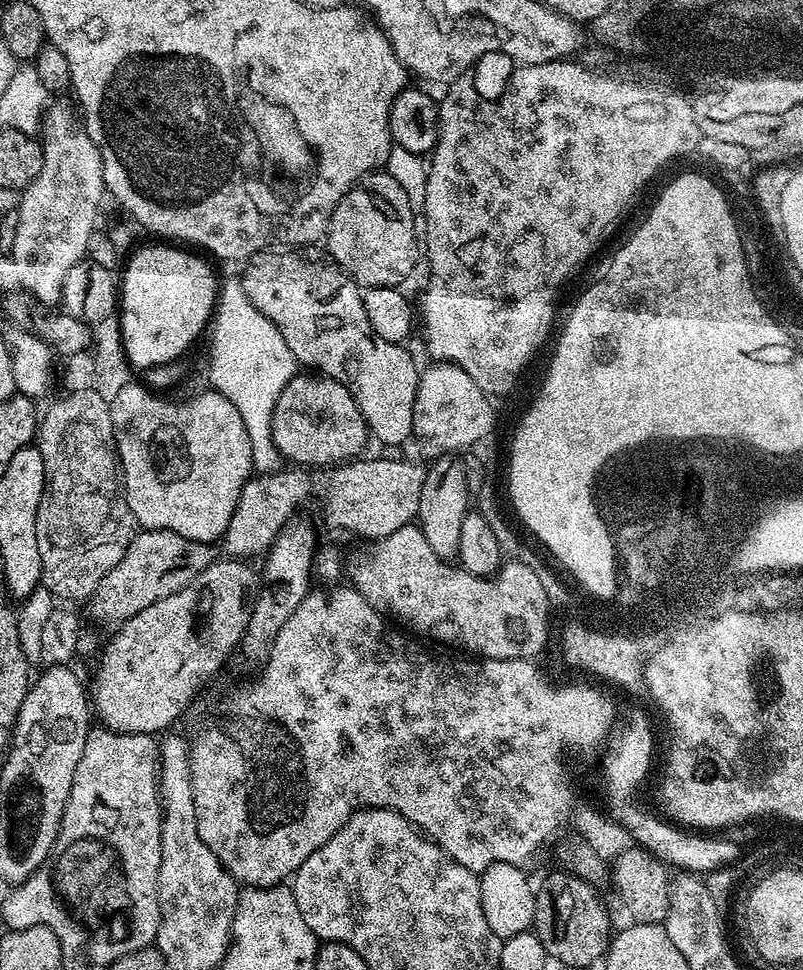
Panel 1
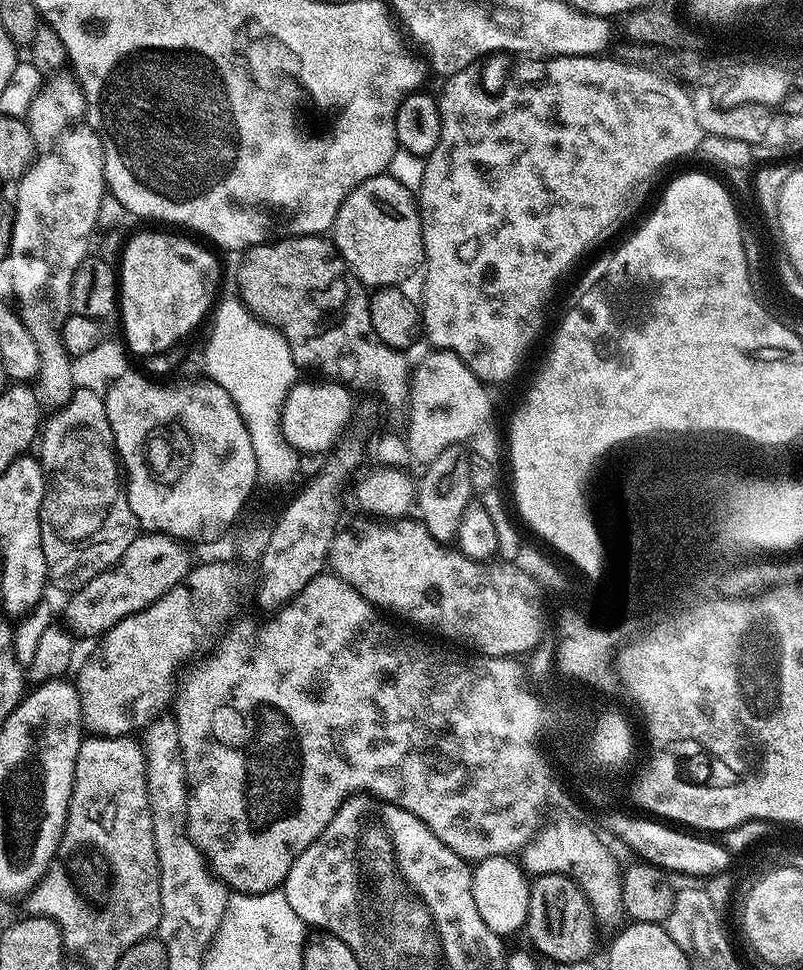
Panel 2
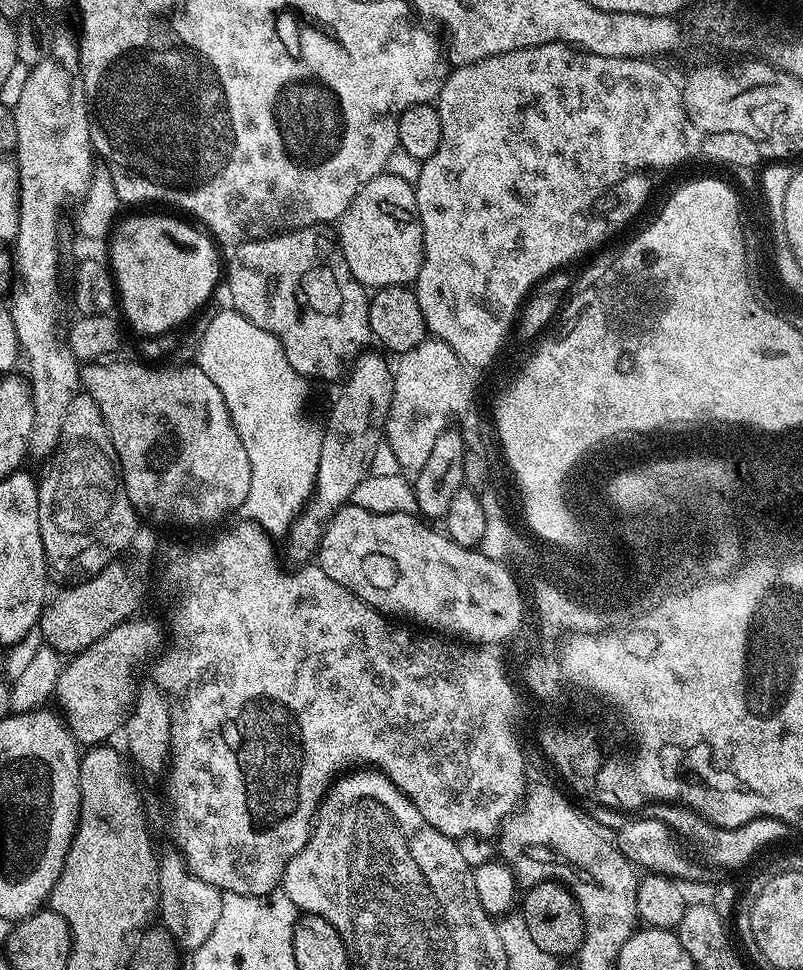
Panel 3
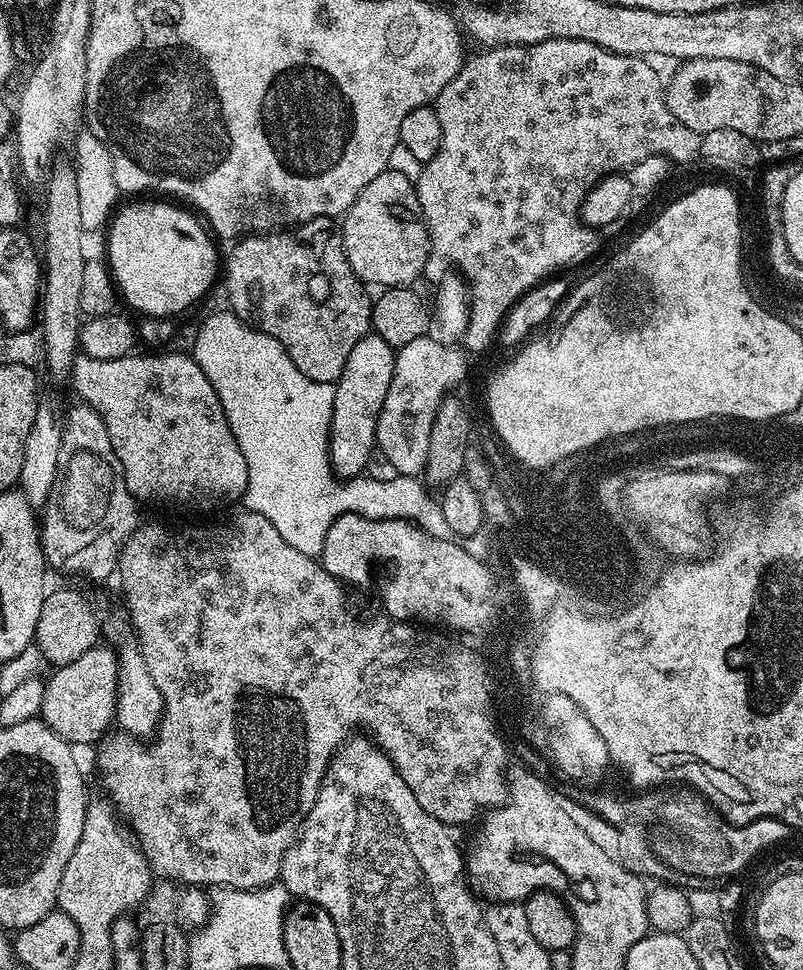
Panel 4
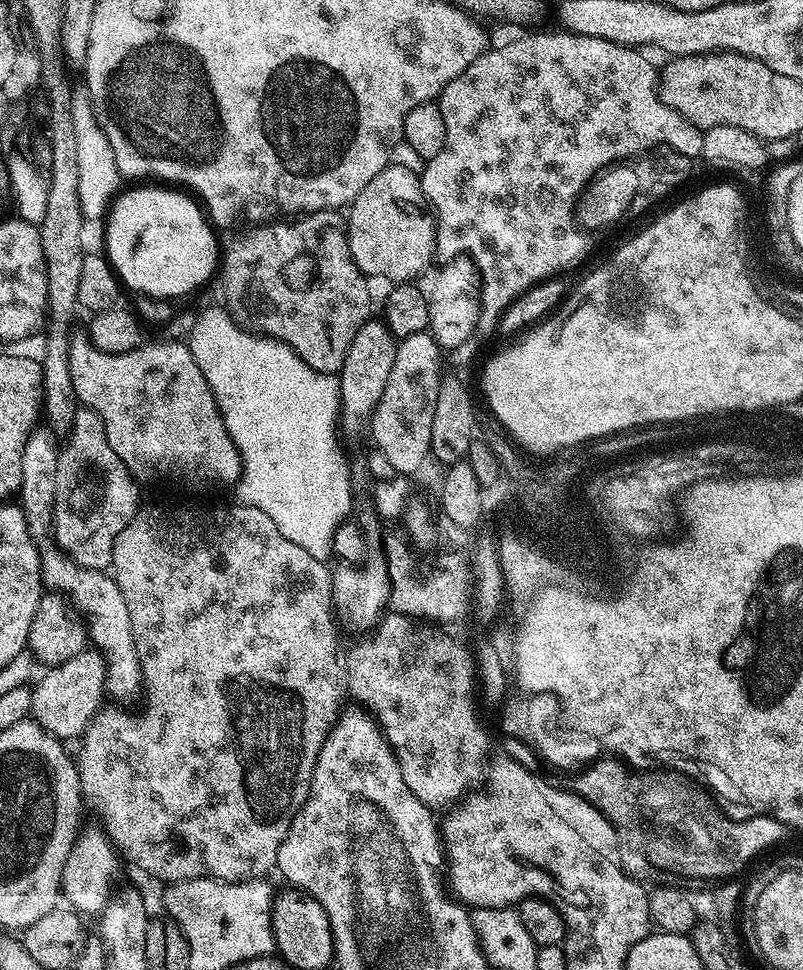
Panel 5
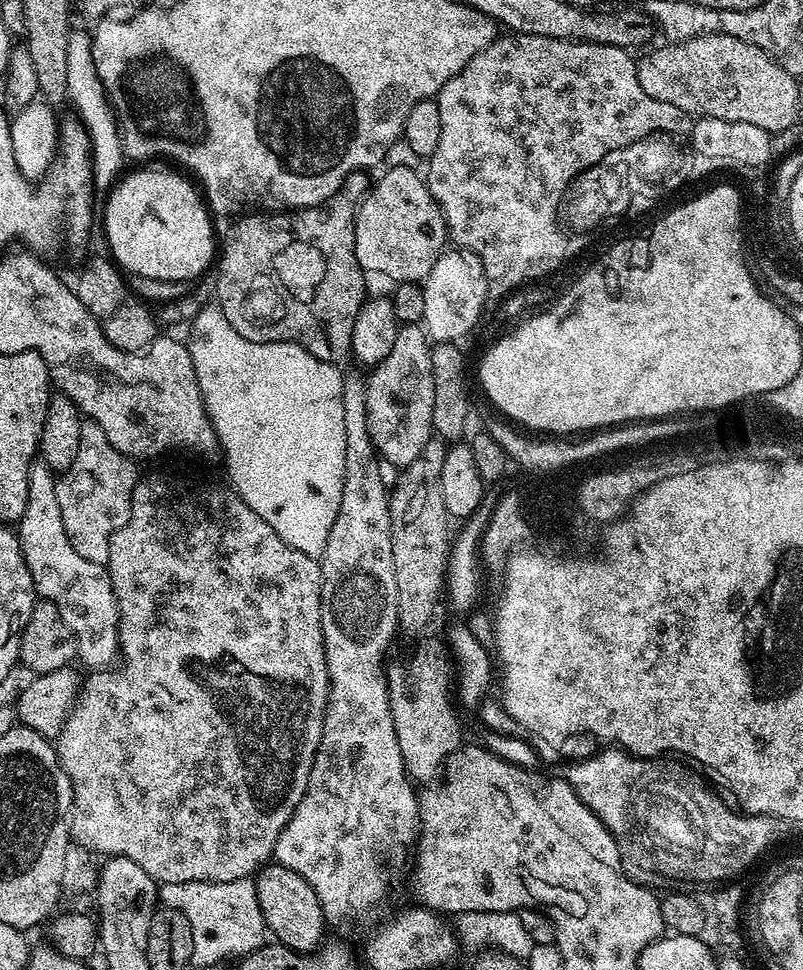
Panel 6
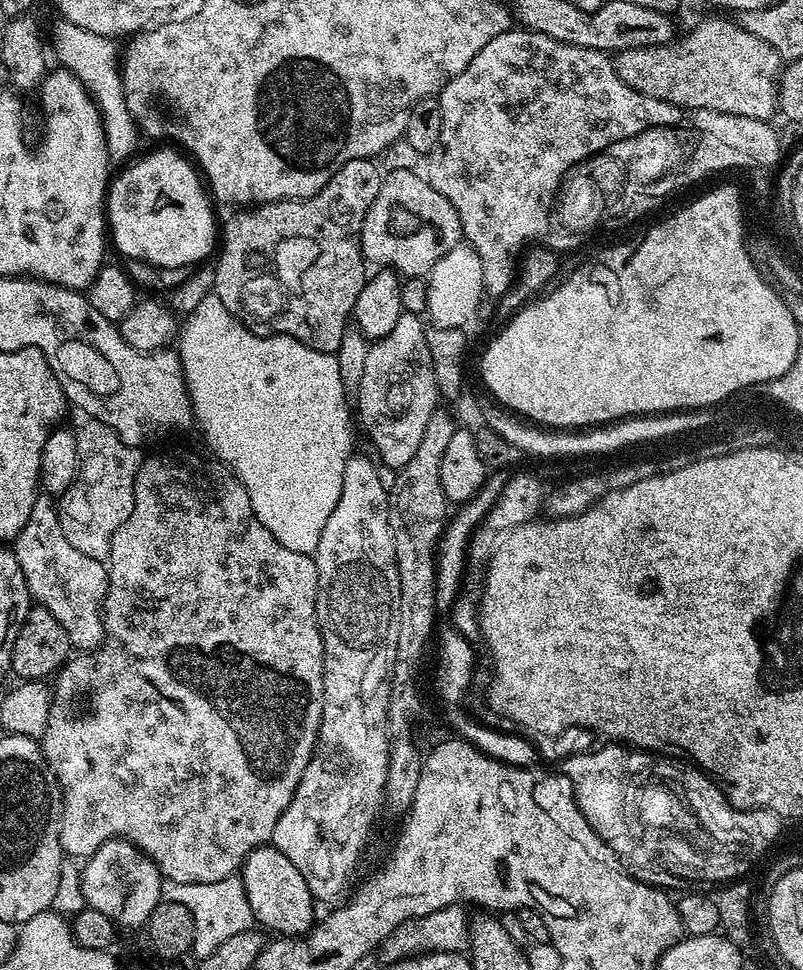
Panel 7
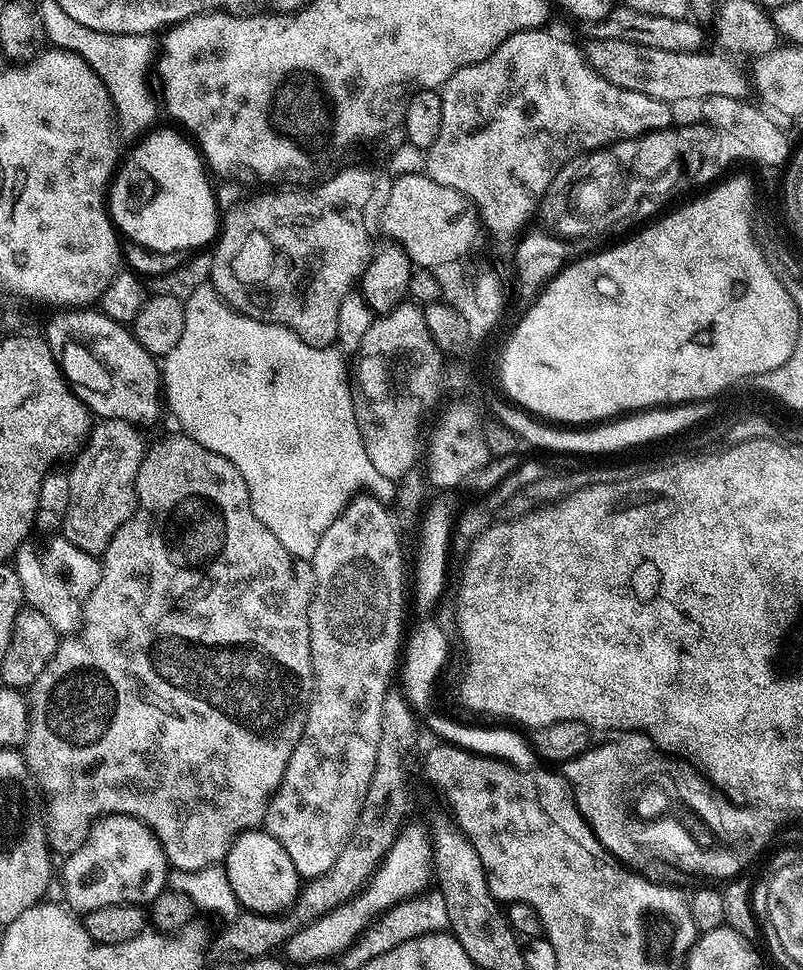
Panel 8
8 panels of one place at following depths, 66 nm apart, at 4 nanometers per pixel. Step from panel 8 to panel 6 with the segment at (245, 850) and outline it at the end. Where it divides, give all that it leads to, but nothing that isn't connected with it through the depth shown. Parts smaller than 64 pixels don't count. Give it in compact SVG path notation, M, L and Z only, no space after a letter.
M275 862L265 864L255 873L254 879L258 906L262 910L264 926L271 939L275 943L284 944L292 952L307 954L319 948L326 936L326 921L318 894L314 894L310 882L294 874L294 870Z

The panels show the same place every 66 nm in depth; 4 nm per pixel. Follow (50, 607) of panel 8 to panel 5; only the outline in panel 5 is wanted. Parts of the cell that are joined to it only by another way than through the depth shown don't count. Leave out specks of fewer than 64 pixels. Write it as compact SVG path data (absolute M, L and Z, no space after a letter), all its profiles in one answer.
M37 426L33 428L26 446L22 450L22 470L20 471L20 490L18 493L18 503L26 518L26 526L30 530L33 540L36 541L36 549L40 552L40 579L45 589L59 592L65 597L73 609L82 617L86 625L86 636L94 643L95 651L104 657L104 691L109 697L113 696L113 701L124 702L132 695L137 695L141 689L140 659L136 649L136 639L134 638L132 627L130 626L130 610L126 610L126 598L122 598L122 590L118 590L116 581L112 579L107 571L99 568L87 568L78 562L74 562L60 549L53 539L52 519L54 518L54 498L58 490L58 449L57 439L49 432L47 427Z

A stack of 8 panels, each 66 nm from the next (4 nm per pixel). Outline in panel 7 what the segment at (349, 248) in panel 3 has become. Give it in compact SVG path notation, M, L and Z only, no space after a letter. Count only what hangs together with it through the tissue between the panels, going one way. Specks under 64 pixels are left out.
M416 170L389 172L381 179L378 194L364 215L360 231L360 249L364 251L365 261L384 270L391 269L404 278L427 277L435 263L448 251L454 250L461 240L458 210L454 210L454 206L450 206L450 202L442 198L442 194L438 194L438 190L434 190L434 186L430 186L427 179Z

